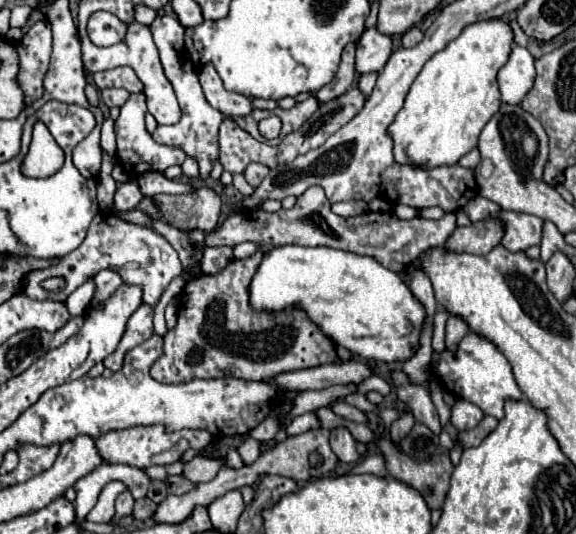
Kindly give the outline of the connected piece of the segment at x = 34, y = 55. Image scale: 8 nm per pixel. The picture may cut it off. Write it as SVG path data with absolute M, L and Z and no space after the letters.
M47 20L34 24L17 46L19 75L17 83L23 87L25 105L35 103L43 95L43 77L47 73L52 52L52 31Z

